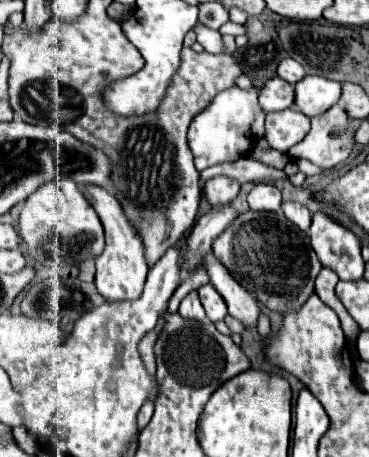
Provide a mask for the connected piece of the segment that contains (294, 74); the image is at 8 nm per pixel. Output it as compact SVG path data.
M285 58L281 60L281 64L277 66L277 76L287 80L289 84L297 84L303 76L305 76L305 70L301 68L301 64L297 64L293 58Z

